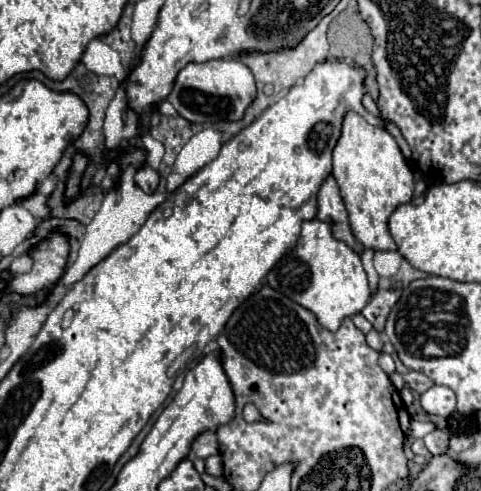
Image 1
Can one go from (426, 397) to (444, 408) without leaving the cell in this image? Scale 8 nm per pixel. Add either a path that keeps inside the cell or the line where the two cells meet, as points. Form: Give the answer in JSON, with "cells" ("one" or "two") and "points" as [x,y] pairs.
{"cells":"one","points":[[434,405]]}

